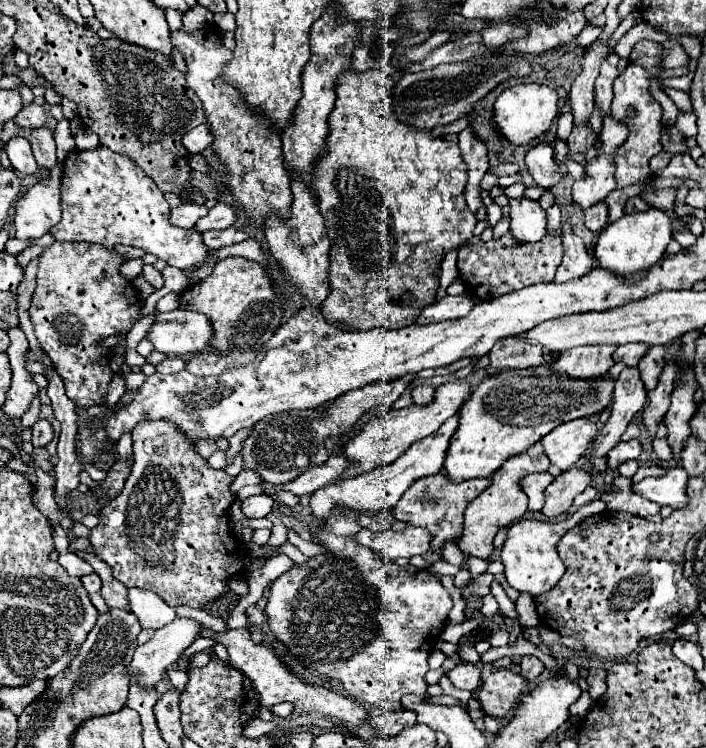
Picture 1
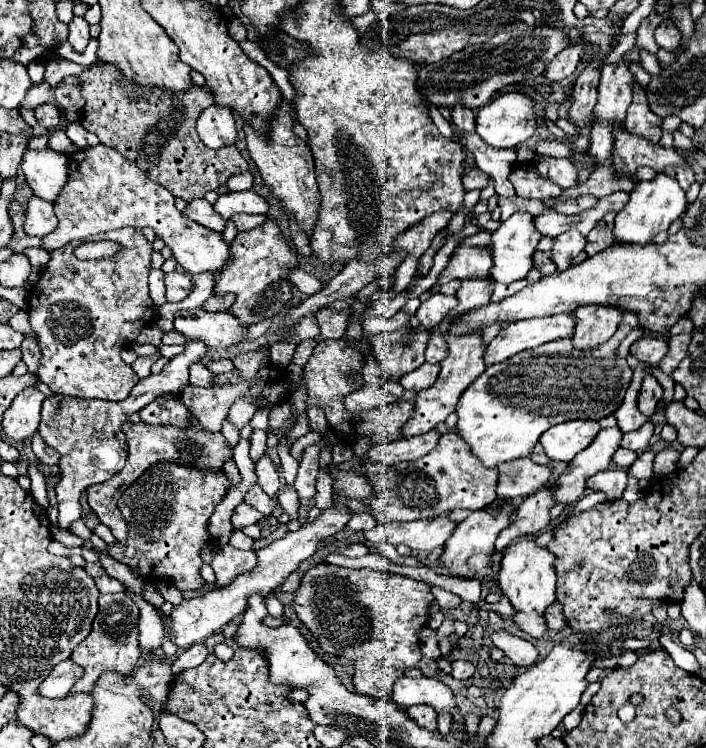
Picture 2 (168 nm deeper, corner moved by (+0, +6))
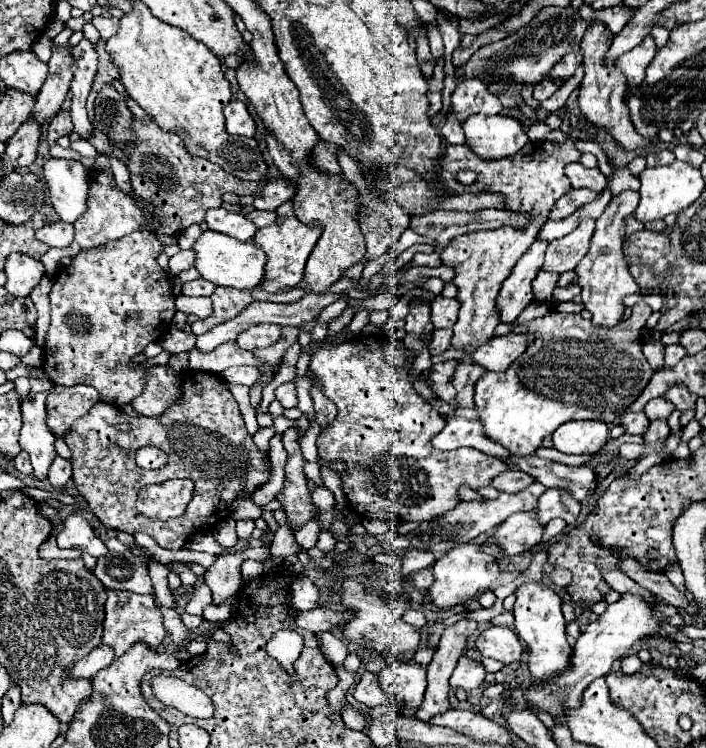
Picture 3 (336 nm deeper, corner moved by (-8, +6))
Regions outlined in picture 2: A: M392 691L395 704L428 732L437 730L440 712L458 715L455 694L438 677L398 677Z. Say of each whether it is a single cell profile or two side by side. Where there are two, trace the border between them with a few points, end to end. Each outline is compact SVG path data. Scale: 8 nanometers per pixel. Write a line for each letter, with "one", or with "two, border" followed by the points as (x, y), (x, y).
A: two, border (406, 710), (412, 705), (424, 703), (431, 706), (437, 713)

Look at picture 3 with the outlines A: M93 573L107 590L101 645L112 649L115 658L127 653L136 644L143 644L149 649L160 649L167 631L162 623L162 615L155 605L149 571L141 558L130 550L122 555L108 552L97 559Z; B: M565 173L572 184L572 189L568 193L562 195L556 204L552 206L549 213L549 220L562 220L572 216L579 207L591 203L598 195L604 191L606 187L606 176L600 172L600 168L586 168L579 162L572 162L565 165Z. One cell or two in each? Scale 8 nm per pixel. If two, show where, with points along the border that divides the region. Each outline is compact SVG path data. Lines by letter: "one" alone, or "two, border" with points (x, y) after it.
A: two, border (107, 590), (122, 589), (132, 592), (150, 593), (152, 595)
B: two, border (573, 188), (591, 188), (598, 194)

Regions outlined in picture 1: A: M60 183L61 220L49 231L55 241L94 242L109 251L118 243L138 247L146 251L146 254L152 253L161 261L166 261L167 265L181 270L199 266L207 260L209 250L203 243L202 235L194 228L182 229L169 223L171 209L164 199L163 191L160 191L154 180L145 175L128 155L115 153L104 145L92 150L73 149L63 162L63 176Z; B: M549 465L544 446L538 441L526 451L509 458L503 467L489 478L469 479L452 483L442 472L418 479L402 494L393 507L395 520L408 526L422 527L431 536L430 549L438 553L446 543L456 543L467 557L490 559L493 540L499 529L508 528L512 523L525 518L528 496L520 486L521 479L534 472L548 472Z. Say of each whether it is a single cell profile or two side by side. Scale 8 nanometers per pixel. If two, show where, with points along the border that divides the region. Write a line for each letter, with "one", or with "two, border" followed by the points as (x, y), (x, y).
A: one
B: two, border (489, 477), (489, 484), (465, 507), (462, 523), (463, 531), (457, 541), (458, 543)

